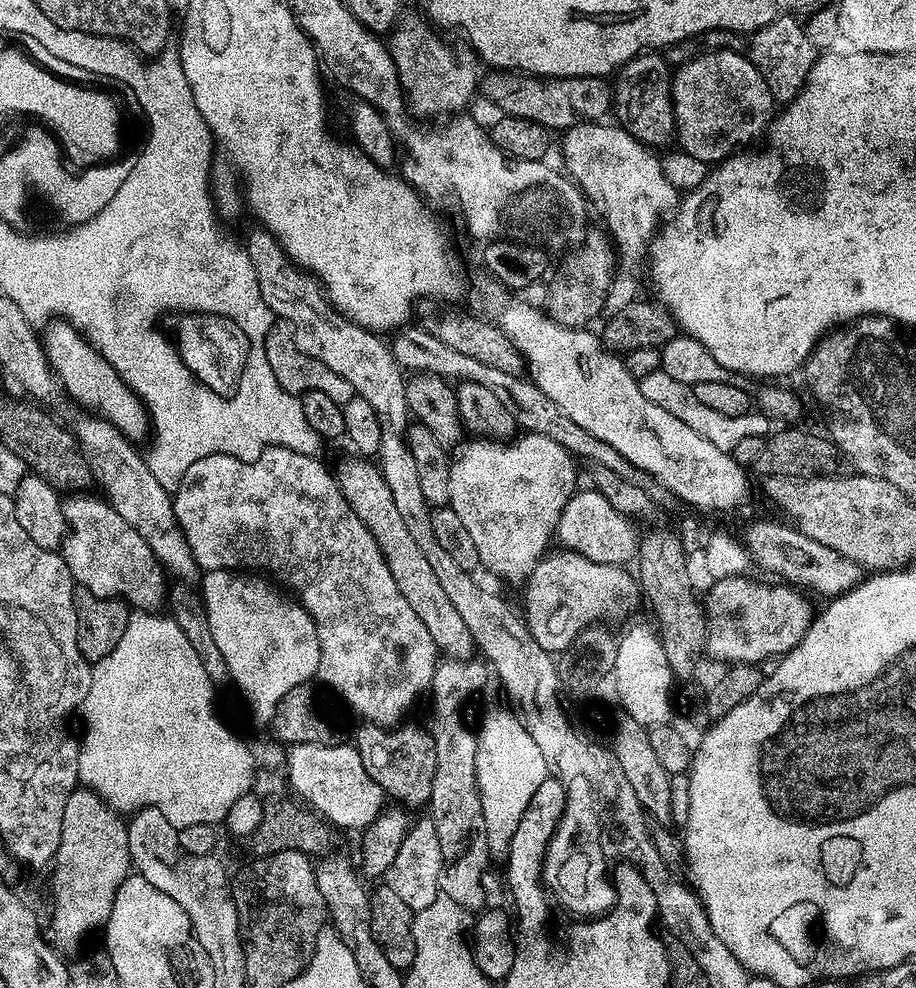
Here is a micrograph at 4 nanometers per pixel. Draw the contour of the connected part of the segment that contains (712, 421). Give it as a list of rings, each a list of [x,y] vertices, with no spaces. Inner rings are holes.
[[[662,371],[646,374],[638,383],[642,390],[642,398],[646,398],[646,402],[654,402],[654,406],[662,406],[662,410],[674,414],[674,418],[678,418],[679,421],[686,422],[686,426],[690,426],[690,430],[694,430],[694,434],[702,434],[702,438],[706,438],[706,442],[714,442],[714,446],[718,446],[718,450],[723,452],[731,454],[734,446],[738,446],[738,442],[742,442],[742,438],[769,435],[768,423],[770,420],[767,415],[753,410],[738,418],[726,418],[726,414],[717,414],[715,410],[708,409],[703,402],[698,402],[691,387],[683,385],[677,379],[670,378]]]

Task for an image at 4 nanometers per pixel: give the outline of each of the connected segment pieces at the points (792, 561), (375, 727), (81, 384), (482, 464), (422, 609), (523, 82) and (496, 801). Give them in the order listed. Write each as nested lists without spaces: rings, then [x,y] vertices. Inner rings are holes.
[[[760,520],[757,524],[750,525],[745,530],[744,536],[742,535],[743,543],[756,568],[757,566],[765,568],[766,571],[776,575],[773,577],[789,585],[797,586],[799,589],[809,588],[812,592],[821,592],[824,598],[842,596],[850,589],[858,587],[865,579],[865,569],[850,558],[838,554],[838,550],[822,546],[820,542],[814,542],[812,538],[806,538],[804,534],[797,532],[791,526],[781,525]]]
[[[361,723],[356,732],[354,746],[366,766],[366,774],[378,782],[385,797],[392,796],[397,805],[409,809],[420,808],[432,799],[436,770],[435,740],[429,729],[416,724],[401,723],[399,726],[382,728],[378,724]],[[409,804],[409,805],[408,805]],[[412,807],[412,808],[411,808]]]
[[[52,322],[43,329],[42,345],[48,366],[52,369],[59,387],[63,391],[65,388],[69,398],[77,400],[84,407],[81,409],[99,419],[108,420],[133,442],[139,442],[140,439],[143,441],[149,435],[150,421],[143,402],[117,374],[114,366],[110,366],[110,362],[106,362],[106,358],[102,358],[81,333],[63,323]]]
[[[533,432],[517,435],[507,442],[472,438],[459,452],[460,457],[453,459],[448,469],[448,504],[466,526],[484,568],[488,567],[504,580],[527,581],[549,551],[548,543],[553,543],[566,502],[570,502],[573,492],[577,491],[577,461],[572,453],[558,446],[558,442]]]
[[[355,459],[344,460],[334,468],[334,479],[340,487],[340,493],[380,547],[380,553],[384,555],[390,574],[394,574],[394,582],[402,598],[406,598],[406,602],[410,602],[410,610],[414,610],[414,614],[422,618],[422,626],[430,630],[430,638],[434,638],[437,649],[453,660],[471,661],[477,646],[470,629],[466,627],[466,622],[462,622],[462,614],[458,614],[458,610],[451,604],[446,590],[442,590],[430,562],[426,562],[422,550],[418,550],[418,542],[414,542],[414,537],[407,532],[406,525],[402,523],[402,514],[398,514],[394,494],[386,484],[386,478],[371,459]]]
[[[488,74],[484,80],[484,96],[506,116],[520,116],[540,125],[545,130],[563,134],[569,128],[583,124],[595,125],[604,115],[610,112],[610,96],[599,88],[599,83],[588,78],[571,80],[555,79],[553,82],[541,82],[536,78],[519,78],[510,74]]]
[[[508,708],[490,709],[478,725],[477,785],[488,831],[488,851],[493,857],[503,857],[507,853],[514,830],[518,830],[518,822],[522,822],[530,798],[534,798],[534,790],[550,776],[546,758],[542,758],[542,750],[538,750],[538,742],[534,742],[519,715]]]

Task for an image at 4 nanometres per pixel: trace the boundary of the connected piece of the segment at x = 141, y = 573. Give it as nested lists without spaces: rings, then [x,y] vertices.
[[[69,495],[62,504],[67,528],[62,555],[73,581],[90,594],[123,600],[136,610],[159,609],[159,604],[163,605],[166,600],[166,573],[157,562],[150,546],[146,546],[142,534],[138,534],[138,530],[134,530],[134,526],[130,526],[130,522],[126,522],[126,518],[122,518],[122,514],[118,514],[118,510],[114,510],[107,499],[99,495],[88,495]]]

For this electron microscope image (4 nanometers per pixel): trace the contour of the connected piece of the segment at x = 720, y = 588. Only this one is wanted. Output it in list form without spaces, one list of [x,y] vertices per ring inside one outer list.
[[[747,575],[721,576],[708,592],[708,604],[706,600],[707,655],[729,660],[732,666],[756,666],[759,660],[783,657],[802,642],[814,619],[814,611],[799,591],[780,582],[759,584],[748,579]]]

